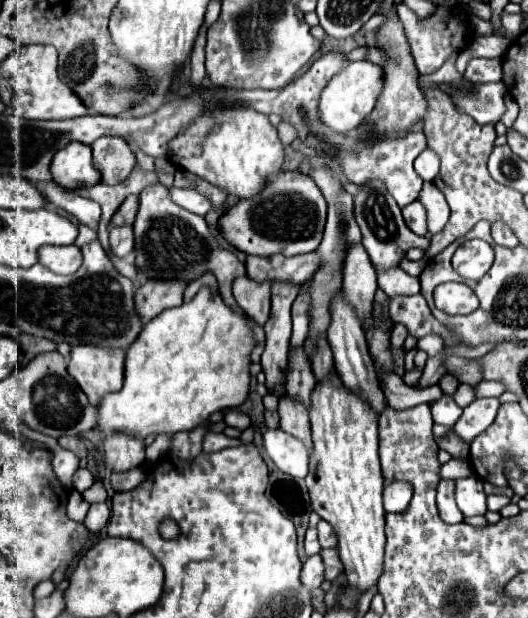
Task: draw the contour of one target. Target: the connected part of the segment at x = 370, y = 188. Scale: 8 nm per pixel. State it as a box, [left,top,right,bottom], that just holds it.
[354,182,428,270]

